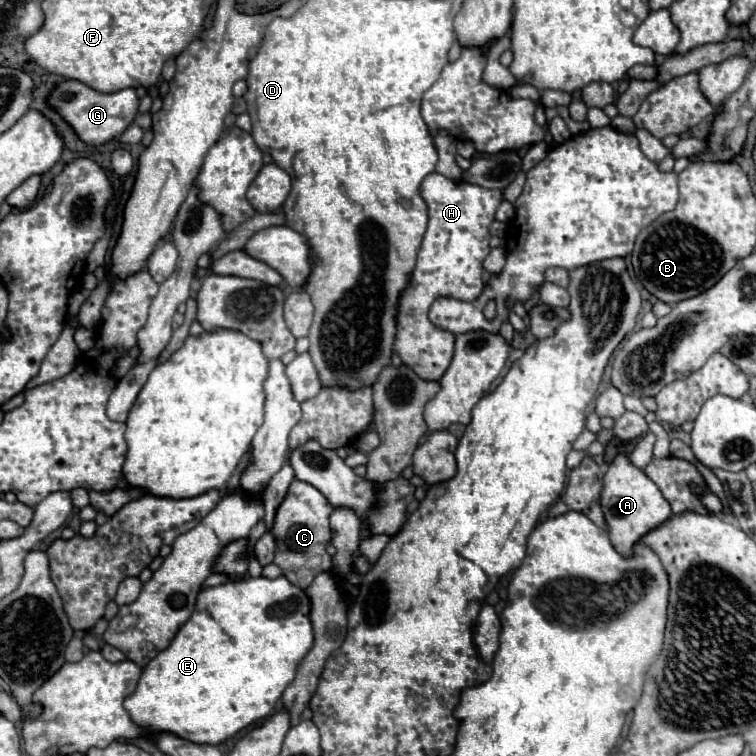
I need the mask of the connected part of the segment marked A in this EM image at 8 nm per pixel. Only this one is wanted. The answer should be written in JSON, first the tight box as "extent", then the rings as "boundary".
{"extent":[600,455,672,555],"boundary":[[[618,455],[610,463],[604,475],[604,489],[600,503],[610,541],[614,549],[620,551],[620,555],[632,555],[632,547],[644,535],[648,535],[648,531],[654,531],[656,527],[660,527],[660,523],[666,523],[672,517],[670,503],[662,497],[656,483],[648,479],[642,469],[634,467],[626,455]]]}

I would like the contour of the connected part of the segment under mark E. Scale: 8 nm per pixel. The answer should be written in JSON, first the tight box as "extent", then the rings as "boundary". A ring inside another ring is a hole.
{"extent":[124,577,314,743],"boundary":[[[246,577],[242,581],[226,581],[218,587],[200,591],[192,617],[180,627],[170,647],[160,651],[144,667],[136,691],[124,699],[124,709],[146,735],[168,731],[192,743],[224,743],[240,729],[274,711],[282,691],[294,679],[296,665],[312,647],[314,637],[308,615],[310,601],[306,593],[290,585],[284,577]]]}

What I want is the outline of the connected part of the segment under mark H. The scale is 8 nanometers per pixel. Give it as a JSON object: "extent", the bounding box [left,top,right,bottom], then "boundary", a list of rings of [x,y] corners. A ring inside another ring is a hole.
{"extent":[394,173,504,381],"boundary":[[[430,173],[422,181],[420,195],[428,205],[428,229],[418,251],[412,281],[400,297],[394,351],[420,379],[440,381],[452,361],[454,335],[436,329],[428,321],[428,309],[438,295],[474,301],[482,293],[482,261],[490,253],[490,233],[486,241],[486,229],[494,221],[494,213],[504,197],[502,191],[488,191],[472,183],[452,181],[440,173]]]}

